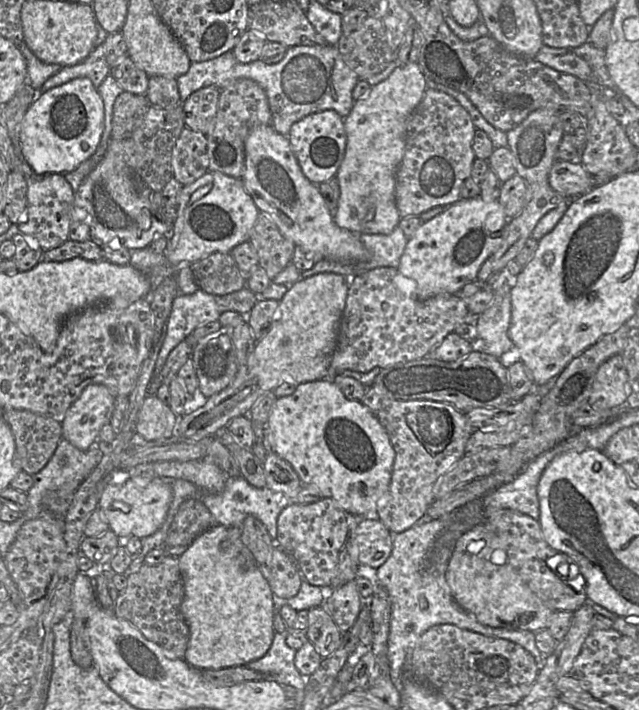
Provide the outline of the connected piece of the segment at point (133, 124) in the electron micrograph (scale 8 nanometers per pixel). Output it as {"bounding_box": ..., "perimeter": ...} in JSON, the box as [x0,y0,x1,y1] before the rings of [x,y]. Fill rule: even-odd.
{"bounding_box":[111,91,151,138],"perimeter":[[[123,91],[114,102],[111,138],[130,138],[151,106],[146,95]]]}

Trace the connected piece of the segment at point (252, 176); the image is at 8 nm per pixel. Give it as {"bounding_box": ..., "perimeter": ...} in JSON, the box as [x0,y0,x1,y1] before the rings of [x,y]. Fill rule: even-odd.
{"bounding_box":[241,125,369,263],"perimeter":[[[271,125],[258,126],[246,137],[245,170],[241,179],[259,211],[266,214],[295,246],[314,255],[315,263],[323,258],[343,262],[369,259],[360,235],[335,223],[318,185],[303,174],[288,138]]]}

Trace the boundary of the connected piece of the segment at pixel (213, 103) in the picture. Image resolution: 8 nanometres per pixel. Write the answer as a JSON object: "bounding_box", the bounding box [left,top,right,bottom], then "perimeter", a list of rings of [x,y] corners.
{"bounding_box":[182,85,220,134],"perimeter":[[[215,85],[202,87],[182,102],[185,126],[210,134],[214,128],[220,89]]]}

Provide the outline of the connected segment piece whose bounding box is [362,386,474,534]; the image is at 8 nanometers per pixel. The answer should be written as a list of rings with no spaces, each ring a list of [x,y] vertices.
[[[366,386],[362,400],[386,429],[395,450],[391,482],[388,492],[377,503],[376,517],[394,534],[403,532],[416,524],[434,502],[433,488],[438,479],[448,472],[465,455],[465,446],[474,428],[465,413],[444,402],[432,400],[395,400],[377,393]]]

